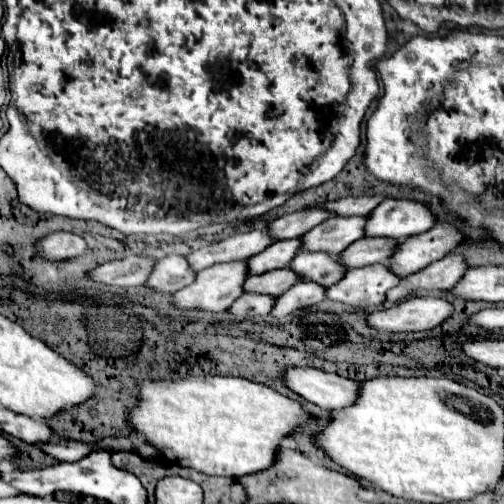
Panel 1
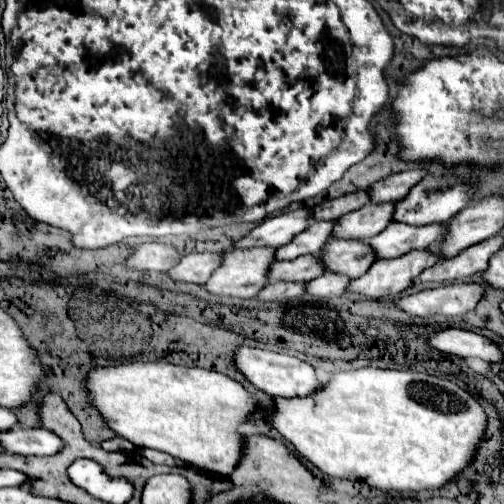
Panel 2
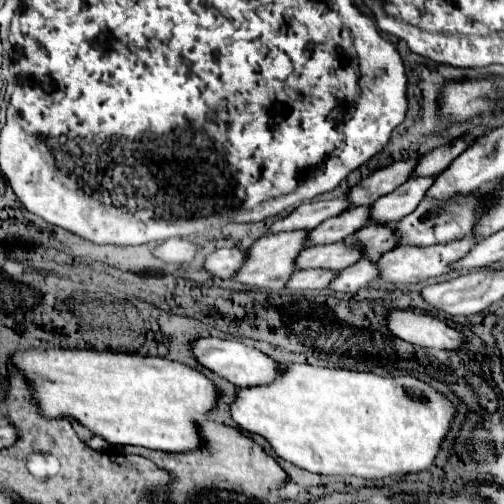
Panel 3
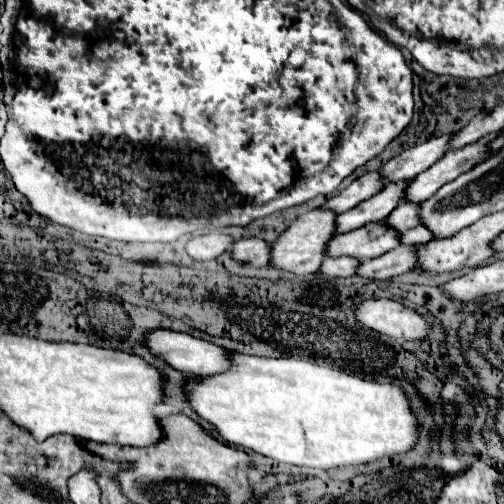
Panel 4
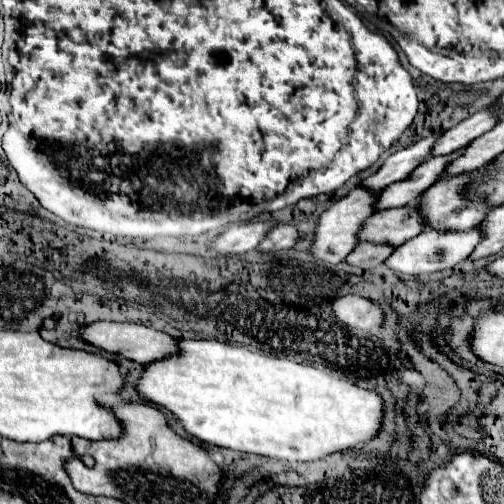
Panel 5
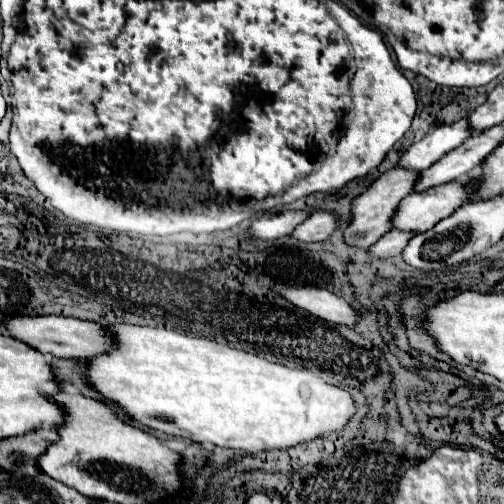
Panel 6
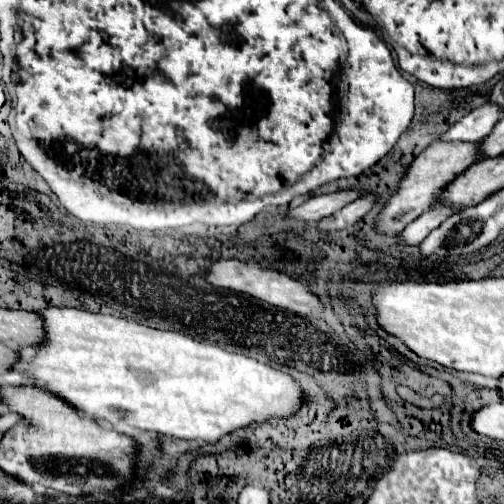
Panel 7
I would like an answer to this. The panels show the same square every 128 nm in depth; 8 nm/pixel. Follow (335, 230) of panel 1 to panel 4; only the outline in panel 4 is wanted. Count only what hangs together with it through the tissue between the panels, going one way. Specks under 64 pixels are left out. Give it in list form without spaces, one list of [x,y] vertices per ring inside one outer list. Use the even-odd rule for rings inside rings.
[[[500,132],[488,134],[482,140],[476,140],[476,144],[470,144],[466,148],[460,148],[454,152],[450,150],[448,156],[440,158],[434,166],[430,166],[426,172],[422,172],[412,180],[412,184],[406,190],[406,200],[424,202],[428,200],[428,196],[434,196],[442,188],[442,184],[456,180],[456,176],[484,162],[488,158],[484,156],[484,148],[488,148],[488,140],[494,140],[496,136],[500,136]]]

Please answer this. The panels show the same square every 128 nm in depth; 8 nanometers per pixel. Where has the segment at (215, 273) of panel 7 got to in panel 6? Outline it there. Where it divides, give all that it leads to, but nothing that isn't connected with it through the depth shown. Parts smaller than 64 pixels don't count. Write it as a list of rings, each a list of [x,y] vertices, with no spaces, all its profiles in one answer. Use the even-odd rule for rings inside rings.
[[[288,286],[280,292],[280,296],[296,308],[302,308],[326,322],[352,326],[356,320],[356,312],[350,304],[334,296],[332,292],[316,286]]]

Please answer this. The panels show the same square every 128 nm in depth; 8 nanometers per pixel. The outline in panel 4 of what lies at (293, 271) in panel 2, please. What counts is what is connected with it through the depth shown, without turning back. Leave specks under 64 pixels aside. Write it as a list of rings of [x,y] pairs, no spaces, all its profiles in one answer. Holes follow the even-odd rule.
[[[368,222],[352,232],[338,234],[330,240],[330,256],[354,256],[360,260],[376,258],[400,244],[398,232],[382,222]]]

